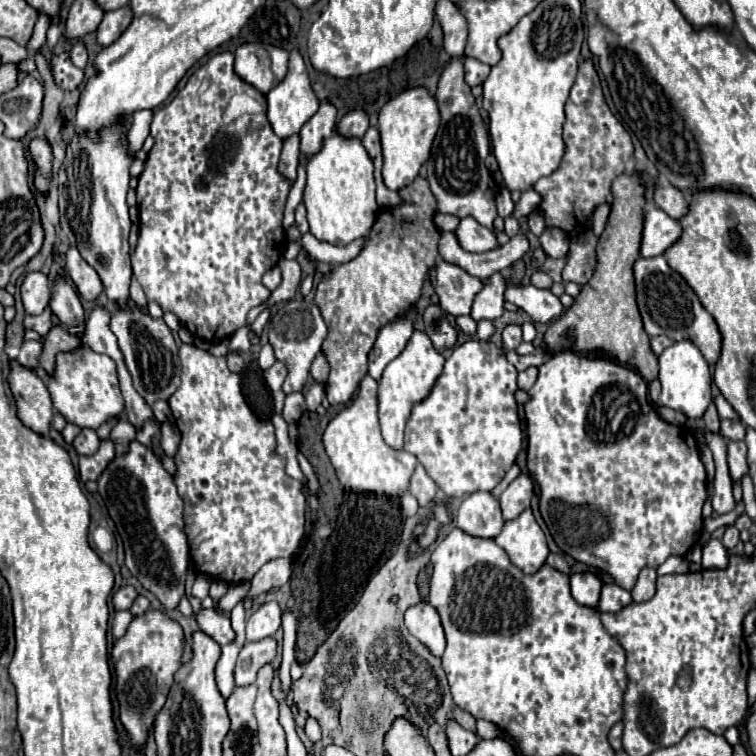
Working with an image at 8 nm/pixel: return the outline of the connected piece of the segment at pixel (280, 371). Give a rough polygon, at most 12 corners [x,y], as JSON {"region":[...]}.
{"region":[[279,360],[265,370],[273,394],[281,394],[287,366]]}

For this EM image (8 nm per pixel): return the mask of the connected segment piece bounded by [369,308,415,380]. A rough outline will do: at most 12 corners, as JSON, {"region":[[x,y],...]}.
{"region":[[415,308],[379,330],[369,376],[381,378],[413,334]]}

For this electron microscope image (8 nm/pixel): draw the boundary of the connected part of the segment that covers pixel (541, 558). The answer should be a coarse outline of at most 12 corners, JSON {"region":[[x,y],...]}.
{"region":[[531,510],[505,522],[495,542],[525,574],[549,556]]}

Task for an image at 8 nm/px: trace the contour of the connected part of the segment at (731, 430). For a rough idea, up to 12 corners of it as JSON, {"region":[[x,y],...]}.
{"region":[[721,420],[725,440],[743,440],[741,420]]}

